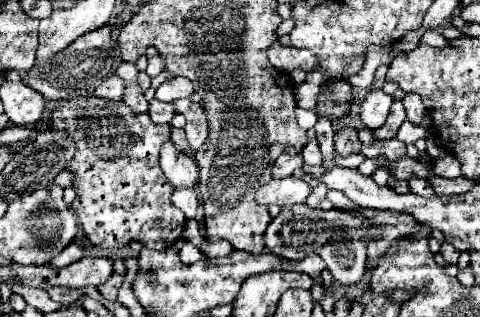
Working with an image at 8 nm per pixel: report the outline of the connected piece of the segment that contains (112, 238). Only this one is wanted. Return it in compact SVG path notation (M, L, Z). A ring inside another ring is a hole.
M91 94L65 102L51 114L49 122L55 122L53 128L67 130L77 142L79 152L67 164L67 170L75 174L73 188L77 190L77 200L71 206L91 244L121 248L131 240L181 238L185 216L171 202L173 188L167 186L159 166L159 152L169 138L171 124L157 126L149 114L135 114L123 102L103 102Z

